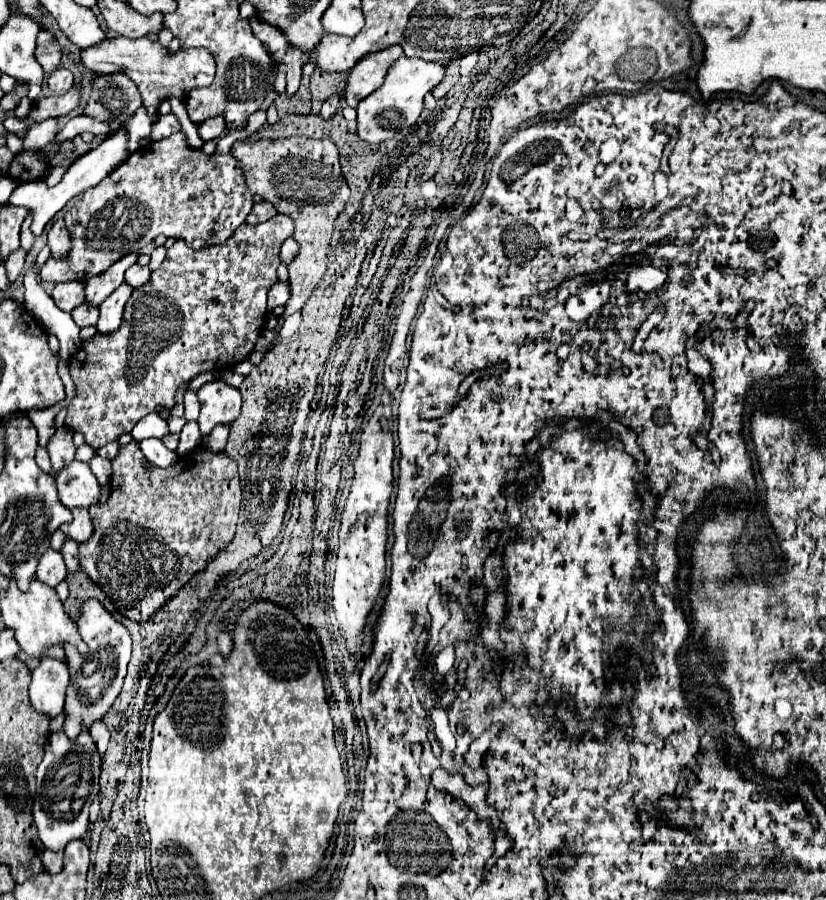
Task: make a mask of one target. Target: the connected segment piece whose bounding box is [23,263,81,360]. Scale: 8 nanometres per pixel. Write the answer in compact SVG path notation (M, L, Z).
M35 263L25 272L25 310L33 314L49 334L55 334L59 340L61 358L69 360L81 348L79 326L73 322L71 314L59 310L53 298L43 290L37 280Z

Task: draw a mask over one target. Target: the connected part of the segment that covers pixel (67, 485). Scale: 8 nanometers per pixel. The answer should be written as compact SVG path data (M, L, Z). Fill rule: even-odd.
M73 460L65 470L61 470L61 474L55 474L55 478L59 498L69 510L89 508L99 502L101 486L89 470L89 464Z

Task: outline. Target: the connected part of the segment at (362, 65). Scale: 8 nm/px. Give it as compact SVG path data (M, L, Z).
M393 46L389 50L383 50L381 54L371 54L369 58L363 58L363 62L357 62L357 66L349 72L347 88L345 88L345 102L349 108L357 108L357 104L375 92L385 76L387 70L395 60L403 56L403 50L399 46Z

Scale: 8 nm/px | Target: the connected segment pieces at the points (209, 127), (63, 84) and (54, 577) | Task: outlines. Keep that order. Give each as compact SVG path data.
M221 116L209 118L209 120L205 120L205 122L199 124L197 132L199 132L199 138L201 138L203 142L207 142L207 140L215 140L215 138L221 138L221 136L225 134L225 122L223 122Z
M57 68L53 74L49 74L47 86L49 86L49 90L53 90L55 94L67 92L67 90L73 86L73 74L71 74L71 70Z
M47 550L39 562L39 568L37 568L37 580L55 588L59 582L63 582L67 576L67 568L65 568L65 562L63 562L63 556L61 552L55 552L55 550Z

